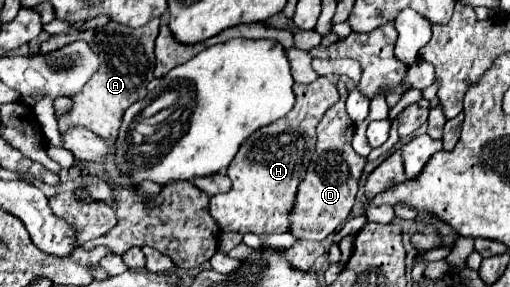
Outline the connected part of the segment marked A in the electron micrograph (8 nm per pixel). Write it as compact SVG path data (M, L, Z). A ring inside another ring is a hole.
M152 18L142 28L128 28L116 22L108 22L98 34L96 30L88 32L70 32L62 36L50 36L48 42L44 42L42 54L54 52L58 48L64 48L66 44L72 44L74 40L84 40L90 44L90 48L100 56L100 68L94 72L94 76L88 80L88 84L82 88L82 92L70 96L72 108L68 114L58 116L58 128L64 132L64 128L72 126L84 126L92 130L98 136L104 136L106 140L116 140L118 128L122 124L124 110L138 102L142 96L146 96L146 84L154 78L154 40L158 36L160 18Z

